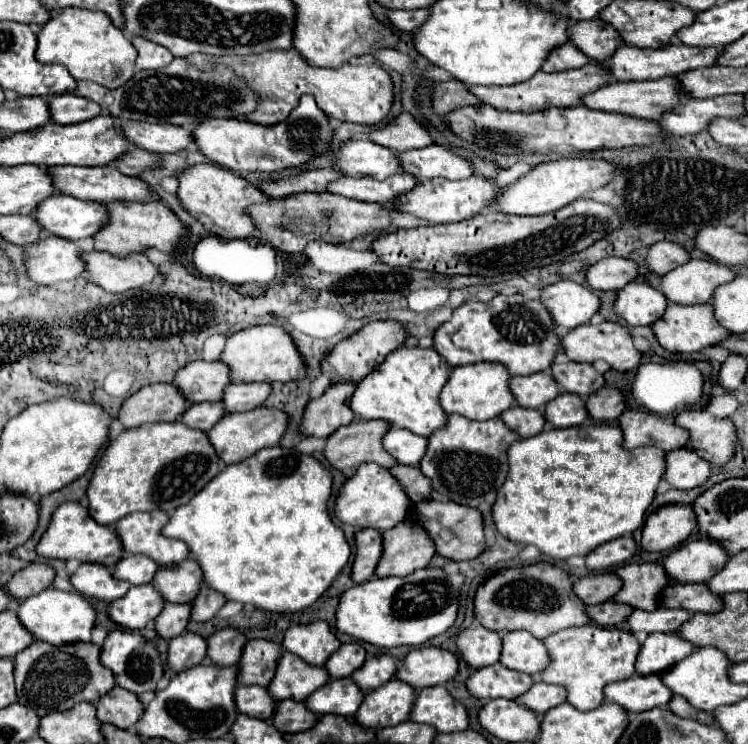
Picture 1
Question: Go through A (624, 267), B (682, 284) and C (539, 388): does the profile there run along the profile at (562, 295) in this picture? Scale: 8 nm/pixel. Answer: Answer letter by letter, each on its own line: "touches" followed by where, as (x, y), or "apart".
A: touches (591, 288)
B: apart
C: apart

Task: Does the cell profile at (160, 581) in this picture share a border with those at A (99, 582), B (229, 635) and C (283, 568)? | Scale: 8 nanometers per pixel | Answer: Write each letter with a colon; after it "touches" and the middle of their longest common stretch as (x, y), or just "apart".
A: apart
B: apart
C: touches (200, 568)

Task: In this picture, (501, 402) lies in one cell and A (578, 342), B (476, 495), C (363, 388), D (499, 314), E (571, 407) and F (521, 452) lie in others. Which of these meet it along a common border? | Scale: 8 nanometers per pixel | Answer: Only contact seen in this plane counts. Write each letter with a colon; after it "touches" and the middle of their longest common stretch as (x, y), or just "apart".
A: apart
B: touches (472, 418)
C: touches (440, 393)
D: touches (486, 361)
E: apart
F: apart

